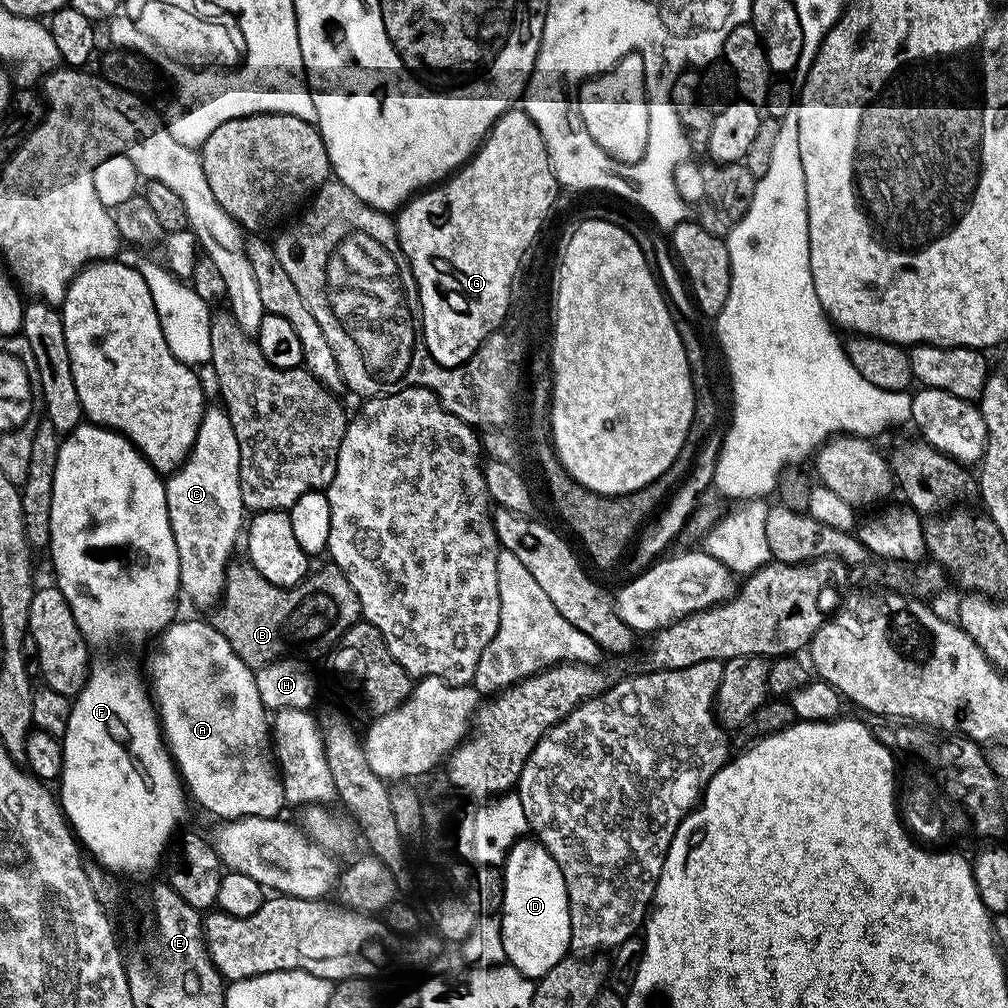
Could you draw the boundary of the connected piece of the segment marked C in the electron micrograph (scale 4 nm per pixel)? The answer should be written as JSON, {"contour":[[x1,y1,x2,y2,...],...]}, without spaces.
{"contour":[[205,407,204,417,198,426,198,438,194,438,194,446,184,463,167,477,164,493,170,530,174,534,174,546,178,550,181,593,185,597,188,595,198,607,211,609,219,604,224,594,224,579,233,559,232,551,236,548,236,539,239,536,241,539,246,528,246,509,240,489,238,438,234,438,234,426,230,426,230,418,223,407]]}

